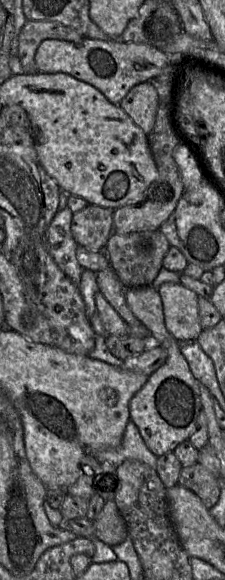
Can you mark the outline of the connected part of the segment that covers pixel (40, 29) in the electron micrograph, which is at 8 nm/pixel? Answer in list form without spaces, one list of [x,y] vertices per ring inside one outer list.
[[[27,20],[18,36],[18,58],[24,74],[37,73],[35,54],[45,39],[78,42],[84,37],[75,29],[54,21]]]

